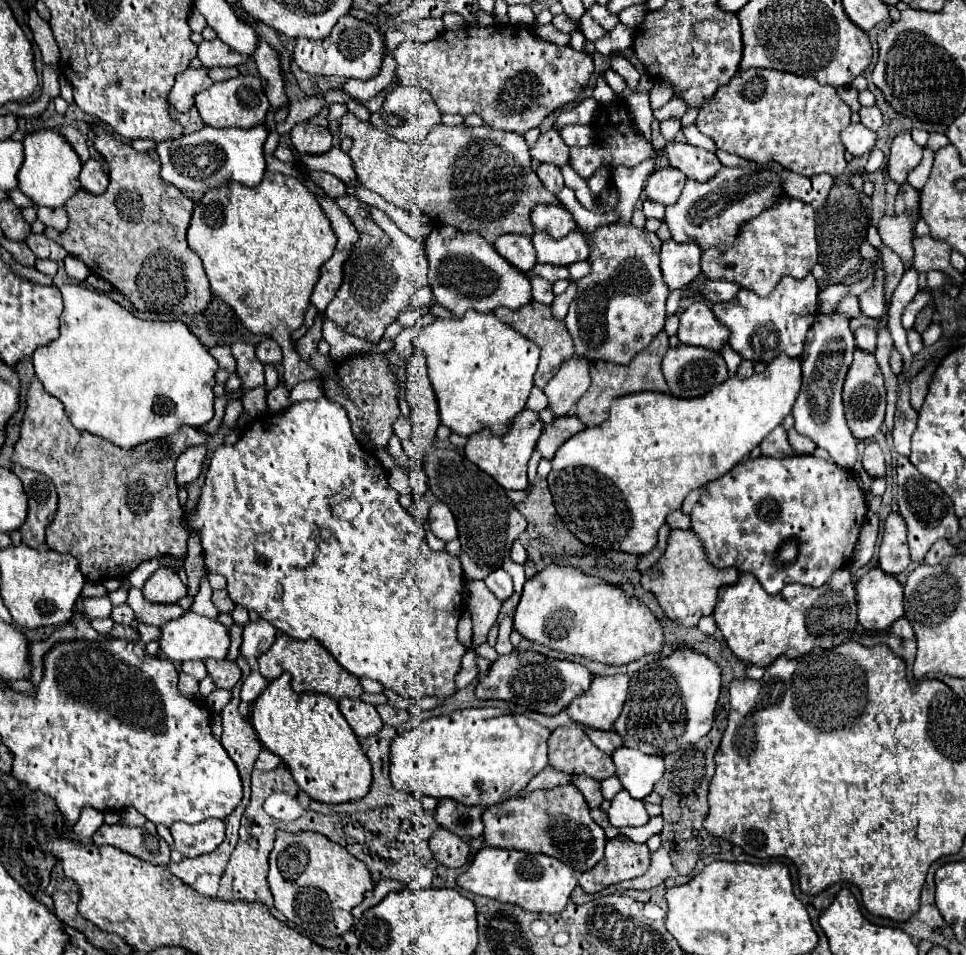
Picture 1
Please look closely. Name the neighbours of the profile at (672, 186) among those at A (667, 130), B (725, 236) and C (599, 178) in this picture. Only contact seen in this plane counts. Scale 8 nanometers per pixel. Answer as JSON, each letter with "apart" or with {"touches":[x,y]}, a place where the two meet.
{"A":"apart","B":{"touches":[679,195]},"C":"apart"}

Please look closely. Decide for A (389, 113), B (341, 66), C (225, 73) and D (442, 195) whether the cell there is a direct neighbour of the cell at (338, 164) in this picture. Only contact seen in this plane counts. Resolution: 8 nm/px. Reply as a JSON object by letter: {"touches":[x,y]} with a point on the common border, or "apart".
{"A":"apart","B":"apart","C":"apart","D":{"touches":[353,166]}}

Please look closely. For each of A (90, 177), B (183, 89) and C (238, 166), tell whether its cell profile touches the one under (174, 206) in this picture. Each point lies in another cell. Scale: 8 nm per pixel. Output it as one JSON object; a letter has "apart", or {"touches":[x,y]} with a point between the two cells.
{"A":{"touches":[97,194]},"B":"apart","C":{"touches":[165,181]}}

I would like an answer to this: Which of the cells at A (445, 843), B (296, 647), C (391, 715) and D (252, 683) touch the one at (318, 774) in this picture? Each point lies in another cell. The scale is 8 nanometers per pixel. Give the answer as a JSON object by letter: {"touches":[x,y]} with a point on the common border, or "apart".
{"A":"apart","B":{"touches":[303,692]},"C":"apart","D":{"touches":[259,693]}}

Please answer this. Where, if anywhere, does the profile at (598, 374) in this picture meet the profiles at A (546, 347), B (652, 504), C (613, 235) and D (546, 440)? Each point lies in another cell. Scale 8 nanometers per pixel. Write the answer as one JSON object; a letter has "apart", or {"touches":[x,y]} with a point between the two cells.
{"A":"apart","B":{"touches":[622,396]},"C":{"touches":[632,358]},"D":{"touches":[581,420]}}

